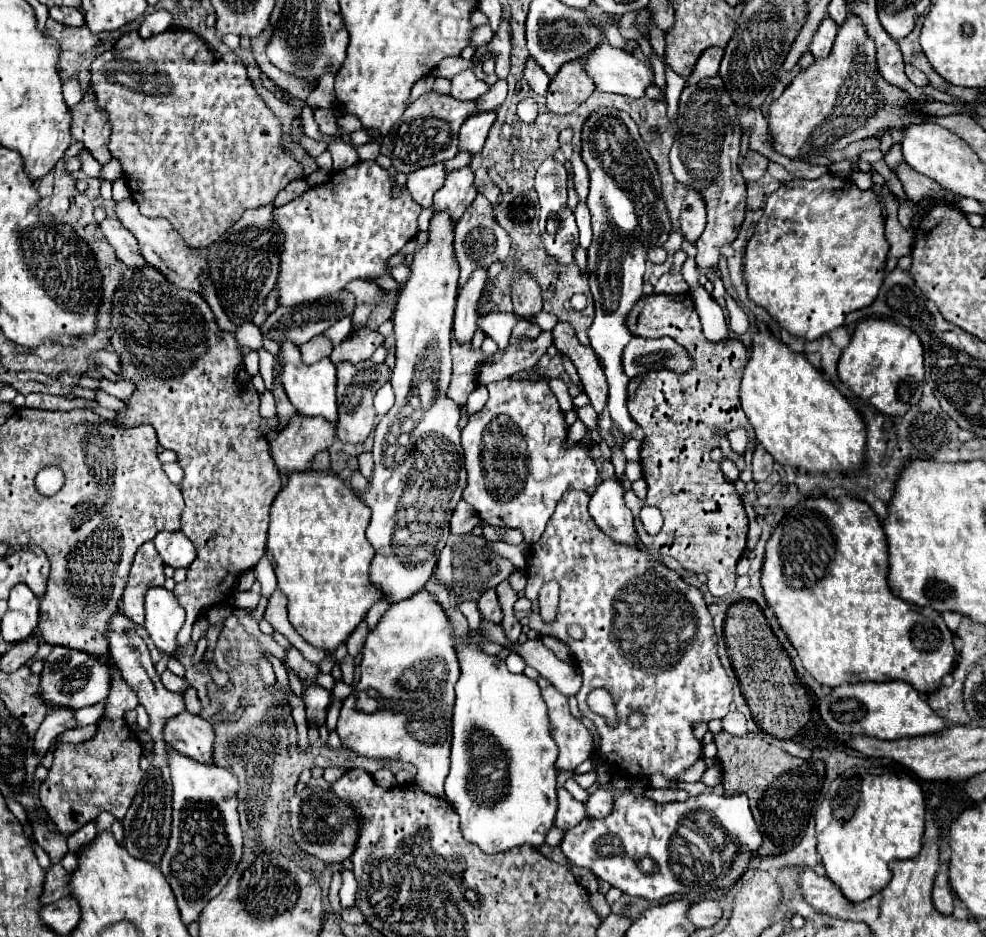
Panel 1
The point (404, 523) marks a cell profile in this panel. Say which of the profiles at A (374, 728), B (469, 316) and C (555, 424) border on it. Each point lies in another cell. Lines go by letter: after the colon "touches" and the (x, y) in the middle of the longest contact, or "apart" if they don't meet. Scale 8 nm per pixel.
A: touches (408, 597)
B: touches (453, 314)
C: touches (464, 465)

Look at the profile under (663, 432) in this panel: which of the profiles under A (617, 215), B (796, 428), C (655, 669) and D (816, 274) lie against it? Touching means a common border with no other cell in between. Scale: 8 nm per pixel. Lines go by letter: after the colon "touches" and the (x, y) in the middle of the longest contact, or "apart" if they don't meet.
A: touches (626, 405)
B: touches (739, 392)
C: touches (647, 549)
D: apart

